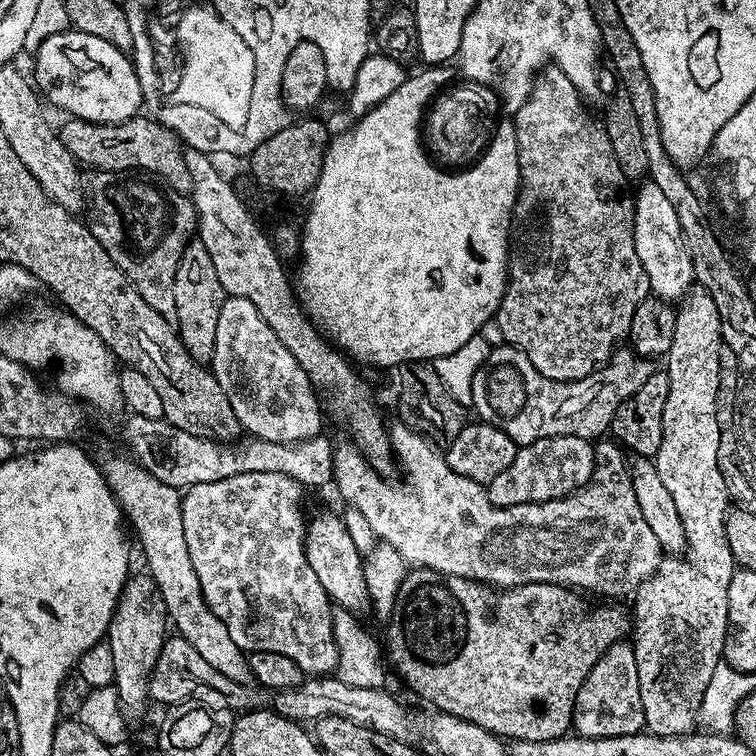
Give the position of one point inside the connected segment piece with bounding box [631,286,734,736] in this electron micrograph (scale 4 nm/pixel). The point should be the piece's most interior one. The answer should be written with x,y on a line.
681,621

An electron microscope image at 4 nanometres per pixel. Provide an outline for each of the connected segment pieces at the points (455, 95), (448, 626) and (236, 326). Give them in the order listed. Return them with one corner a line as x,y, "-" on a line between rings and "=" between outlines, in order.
470,82
466,86
458,86
454,90
441,93
431,104
427,111
422,134
427,151
435,158
440,158
448,163
445,165
462,168
475,163
480,158
489,141
492,139
492,133
495,132
495,126
500,114
500,104
498,102
499,93
491,86
=
413,567
411,570
408,570
405,574
404,580
401,582
400,589
397,592
396,601
393,604
393,612
392,616
386,620
386,626
388,626
388,633
385,634
384,640
382,638
382,648
386,653
387,663
390,665
392,663
392,668
397,672
398,675
401,676
402,679
405,680
406,683
409,684
410,687
413,688
414,691
417,692
418,695
421,696
424,700
429,700
431,707
433,709
445,712
446,714
450,714
451,716
457,716
458,718
462,718
466,722
474,722
474,726
482,726
482,730
486,730
487,732
492,732
493,735
499,738
505,738
507,741
513,740
529,740
530,742
542,742
546,739
558,739
561,736
565,735
573,727
572,723
572,714
576,710
576,695
578,694
578,690
582,686
582,682
586,678
586,674
590,674
590,670
593,666
598,662
598,658
602,658
602,654
609,648
612,644
617,643
621,638
627,637
624,636
629,635
630,632
630,616
623,612
620,608
595,608
594,605
591,604
579,591
573,590
562,584
519,584
518,586
514,586
513,588
502,588
497,590
495,587
481,584
478,580
467,580
466,578
462,578
461,576
443,576
441,572
435,572
434,570
430,570
429,568
418,568
=
228,296
222,306
222,314
218,314
218,338
214,340
214,354
210,361
210,370
226,390
226,398
230,398
230,406
238,418
241,429
249,437
270,442
298,443
300,440
321,435
320,400
316,397
317,389
310,382
306,370
298,366
294,354
282,346
278,334
266,326
266,318
254,310
246,298

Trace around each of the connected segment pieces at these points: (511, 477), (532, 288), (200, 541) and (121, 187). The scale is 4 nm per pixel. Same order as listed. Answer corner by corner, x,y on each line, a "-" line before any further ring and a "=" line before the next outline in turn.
541,436
539,440
517,447
514,462
486,487
498,506
539,504
541,500
559,500
584,487
596,469
596,450
591,440
577,436
=
555,66
543,69
544,73
532,84
532,96
524,100
524,105
514,115
516,125
516,141
518,142
518,166
520,167
520,192
516,196
514,209
514,235
510,240
508,257
508,285
504,288
504,297
494,317
494,325
500,331
500,340
513,348
522,350
526,358
542,374
551,380
581,380
591,372
608,363
612,359
616,344
627,337
628,327
634,318
634,310
638,302
649,295
648,279
642,270
642,262
638,258
638,250
634,250
634,222
632,221
633,201
624,197
626,181
622,174
622,166
618,166
618,158
614,158
614,150
610,150
608,136
599,123
592,121
590,113
584,109
585,97
=
281,472
234,474
234,478
222,478
222,482
193,484
180,501
182,534
186,534
186,550
190,550
190,562
194,562
204,600
222,618
236,645
248,654
286,654
306,674
323,676
335,673
339,662
333,626
334,604
306,558
306,515
300,509
304,493
299,482
=
96,170
91,175
86,180
86,196
96,207
96,224
91,225
93,234
123,267
142,298
146,298
158,314
175,317
174,278
178,274
178,262
198,228
191,199
184,192
163,188
155,179
140,174

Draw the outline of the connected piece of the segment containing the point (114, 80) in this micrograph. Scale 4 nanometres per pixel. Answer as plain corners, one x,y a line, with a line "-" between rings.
72,28
44,39
34,56
36,56
34,82
37,89
47,101
49,98
54,105
68,111
69,115
77,119
94,121
96,124
120,124
139,115
143,109
141,106
144,92
140,82
141,75
134,67
133,59
105,39

